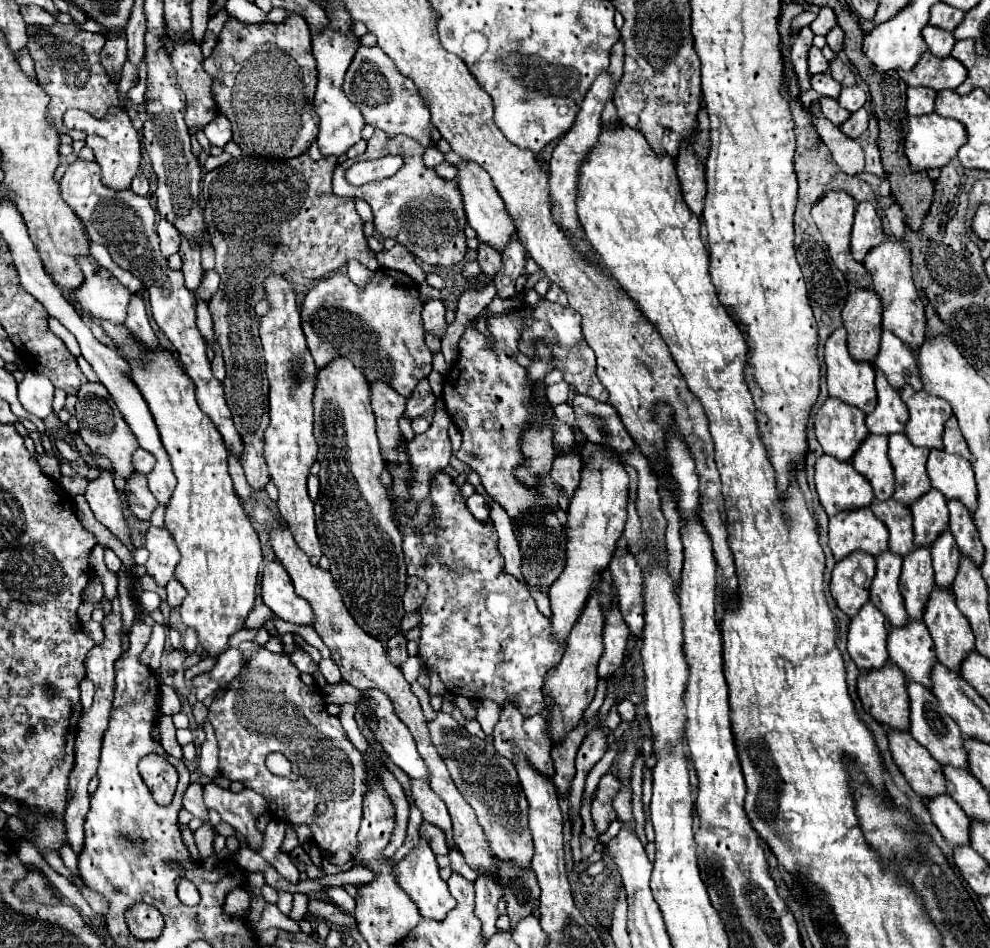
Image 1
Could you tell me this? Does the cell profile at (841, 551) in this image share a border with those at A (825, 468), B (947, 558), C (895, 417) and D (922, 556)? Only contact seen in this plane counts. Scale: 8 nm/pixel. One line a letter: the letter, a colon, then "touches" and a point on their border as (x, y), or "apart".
A: touches (849, 509)
B: apart
C: apart
D: apart

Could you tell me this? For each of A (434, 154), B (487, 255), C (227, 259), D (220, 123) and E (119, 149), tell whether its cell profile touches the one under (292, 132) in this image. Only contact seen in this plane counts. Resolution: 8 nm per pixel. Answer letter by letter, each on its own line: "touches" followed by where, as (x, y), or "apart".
A: apart
B: apart
C: touches (273, 156)
D: touches (230, 123)
E: apart

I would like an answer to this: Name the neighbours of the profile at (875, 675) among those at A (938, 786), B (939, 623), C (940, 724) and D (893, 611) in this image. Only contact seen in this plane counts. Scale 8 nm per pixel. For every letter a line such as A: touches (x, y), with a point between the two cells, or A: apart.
A: touches (898, 728)
B: apart
C: touches (907, 705)
D: apart

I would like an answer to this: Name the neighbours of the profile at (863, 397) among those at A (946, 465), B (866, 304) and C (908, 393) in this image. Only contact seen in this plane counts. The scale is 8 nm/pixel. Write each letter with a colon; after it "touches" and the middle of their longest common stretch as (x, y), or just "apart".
A: apart
B: touches (848, 349)
C: apart

